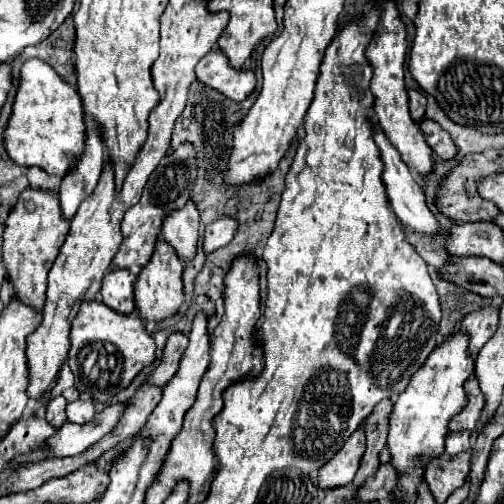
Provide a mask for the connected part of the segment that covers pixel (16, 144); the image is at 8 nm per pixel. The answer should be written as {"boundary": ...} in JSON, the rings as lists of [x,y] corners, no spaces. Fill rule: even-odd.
{"boundary":[[[29,59],[21,67],[21,83],[13,105],[13,115],[5,131],[5,149],[21,167],[41,167],[47,173],[65,177],[85,149],[83,107],[75,87],[65,83],[51,65],[41,59]]]}

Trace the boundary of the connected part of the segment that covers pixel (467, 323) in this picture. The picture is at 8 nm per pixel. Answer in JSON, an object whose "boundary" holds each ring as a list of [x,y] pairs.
{"boundary":[[[491,307],[473,311],[461,321],[459,331],[469,337],[469,353],[471,353],[471,357],[477,355],[479,349],[487,343],[487,339],[495,333],[497,323],[499,323],[499,313],[495,309],[491,309]]]}

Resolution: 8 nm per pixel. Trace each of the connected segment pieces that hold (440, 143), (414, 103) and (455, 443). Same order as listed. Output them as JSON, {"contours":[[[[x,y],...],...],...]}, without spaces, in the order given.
{"contours":[[[[423,119],[423,121],[419,123],[419,127],[423,129],[427,143],[431,145],[433,153],[435,153],[439,159],[453,159],[453,157],[457,155],[457,151],[459,151],[457,145],[453,143],[451,135],[449,135],[439,123],[435,123],[435,121],[431,121],[431,119]]],[[[409,91],[409,109],[411,109],[411,117],[415,121],[421,121],[425,117],[425,105],[427,105],[427,99],[419,93],[419,91]]],[[[453,431],[447,435],[445,441],[445,453],[447,455],[457,455],[461,451],[469,451],[473,445],[471,441],[471,433],[469,431]]]]}

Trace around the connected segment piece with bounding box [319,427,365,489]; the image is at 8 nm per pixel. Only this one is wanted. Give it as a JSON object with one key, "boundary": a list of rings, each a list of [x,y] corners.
{"boundary":[[[359,427],[359,431],[355,431],[355,435],[347,439],[341,451],[335,453],[333,459],[323,465],[323,469],[319,469],[319,485],[327,489],[327,487],[339,487],[343,483],[351,483],[351,479],[357,473],[363,451],[365,451],[365,429]]]}

